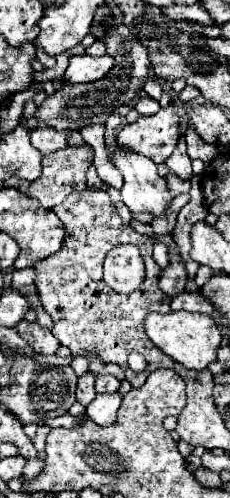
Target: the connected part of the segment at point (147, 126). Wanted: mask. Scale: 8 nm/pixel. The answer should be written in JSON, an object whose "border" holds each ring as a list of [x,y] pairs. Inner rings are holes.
{"border":[[[169,104],[153,116],[139,116],[137,122],[125,124],[117,134],[117,142],[133,152],[151,158],[155,164],[165,162],[179,140],[179,116]]]}

